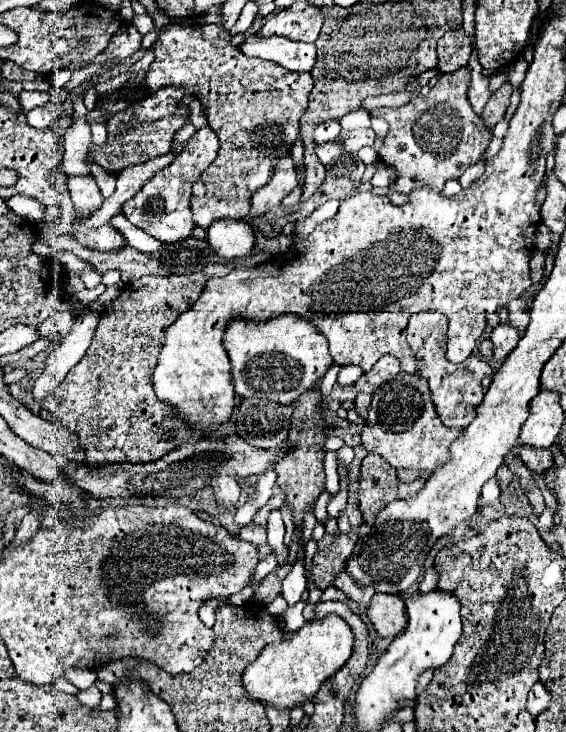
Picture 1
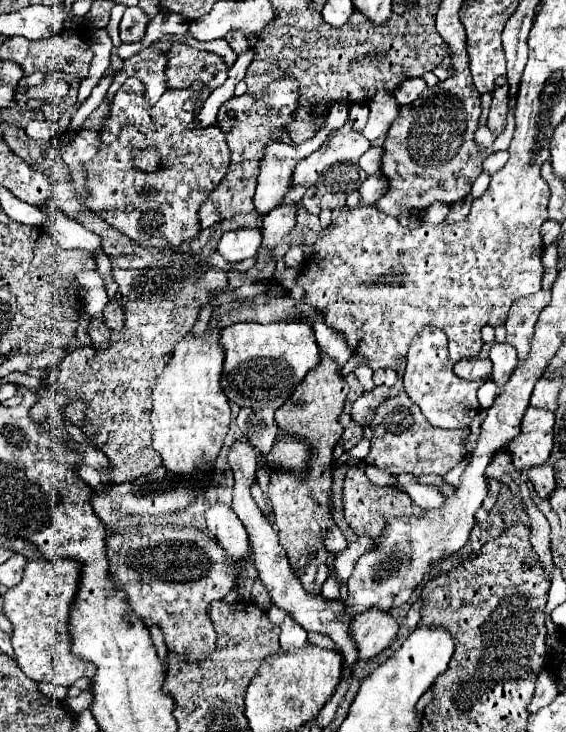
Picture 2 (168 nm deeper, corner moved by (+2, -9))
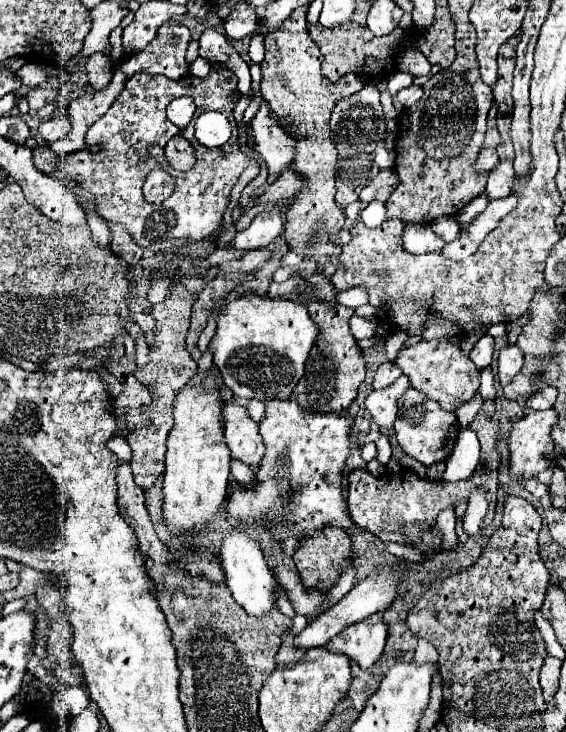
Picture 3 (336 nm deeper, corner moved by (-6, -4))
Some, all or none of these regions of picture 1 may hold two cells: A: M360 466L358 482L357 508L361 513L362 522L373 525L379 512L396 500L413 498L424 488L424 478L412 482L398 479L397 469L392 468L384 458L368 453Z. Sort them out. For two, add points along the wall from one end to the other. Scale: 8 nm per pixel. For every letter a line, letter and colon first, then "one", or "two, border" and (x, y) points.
A: one

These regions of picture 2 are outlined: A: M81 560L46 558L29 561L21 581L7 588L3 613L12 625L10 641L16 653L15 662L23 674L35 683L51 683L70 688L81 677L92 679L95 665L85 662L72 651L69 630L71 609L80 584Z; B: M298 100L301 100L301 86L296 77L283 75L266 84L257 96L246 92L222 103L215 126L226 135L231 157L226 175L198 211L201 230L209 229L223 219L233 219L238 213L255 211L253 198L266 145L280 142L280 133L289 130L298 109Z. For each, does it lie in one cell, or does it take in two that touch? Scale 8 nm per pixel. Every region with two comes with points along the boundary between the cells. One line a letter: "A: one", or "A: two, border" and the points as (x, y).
A: one
B: one

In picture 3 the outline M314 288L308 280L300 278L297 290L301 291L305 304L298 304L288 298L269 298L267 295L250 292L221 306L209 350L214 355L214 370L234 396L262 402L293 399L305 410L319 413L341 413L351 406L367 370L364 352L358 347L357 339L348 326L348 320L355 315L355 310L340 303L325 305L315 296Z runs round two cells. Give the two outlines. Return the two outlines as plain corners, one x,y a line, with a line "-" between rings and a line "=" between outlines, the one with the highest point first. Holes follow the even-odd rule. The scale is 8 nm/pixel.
300,278
297,290
301,291
305,299
306,309
318,328
318,334
314,345
310,347
305,372
292,391
290,399
296,400
298,404
305,407
305,410
319,413
341,413
347,410
355,400
359,386
366,376
367,361
348,326
348,320
355,315
355,310
346,308
340,303
325,305
315,296
314,288
308,280
=
253,292
243,294
221,306
216,318
216,332
210,340
209,350
214,355
214,370
234,396
266,402
271,399
290,399
305,372
305,364
318,334
315,322
305,304
298,304
288,298
269,298

